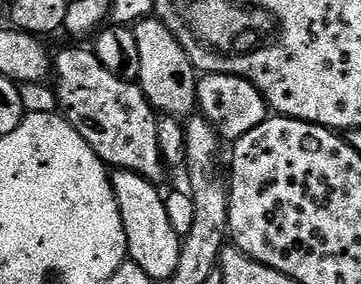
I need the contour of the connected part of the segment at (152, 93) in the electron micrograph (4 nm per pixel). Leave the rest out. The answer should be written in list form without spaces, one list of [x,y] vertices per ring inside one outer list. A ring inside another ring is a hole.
[[[146,18],[132,25],[135,46],[139,46],[139,74],[136,83],[141,85],[149,105],[162,116],[188,118],[198,111],[197,81],[199,73],[191,58],[173,34],[156,18]]]

